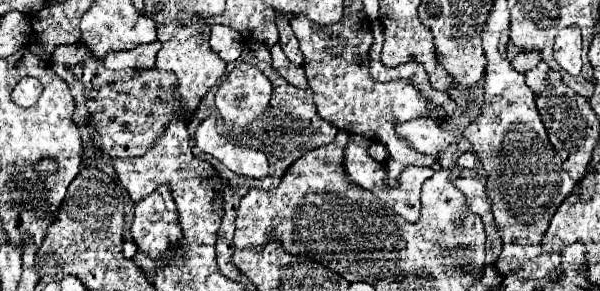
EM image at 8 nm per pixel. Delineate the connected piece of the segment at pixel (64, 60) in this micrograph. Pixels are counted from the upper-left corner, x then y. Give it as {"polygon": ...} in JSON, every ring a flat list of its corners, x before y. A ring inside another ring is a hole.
{"polygon":[[81,43,77,45,61,45,55,49,53,57,51,57,51,67,53,71,65,79,65,83,69,87,73,87,73,81,75,81,75,75,73,75,73,67,89,53,87,47,83,47]]}

